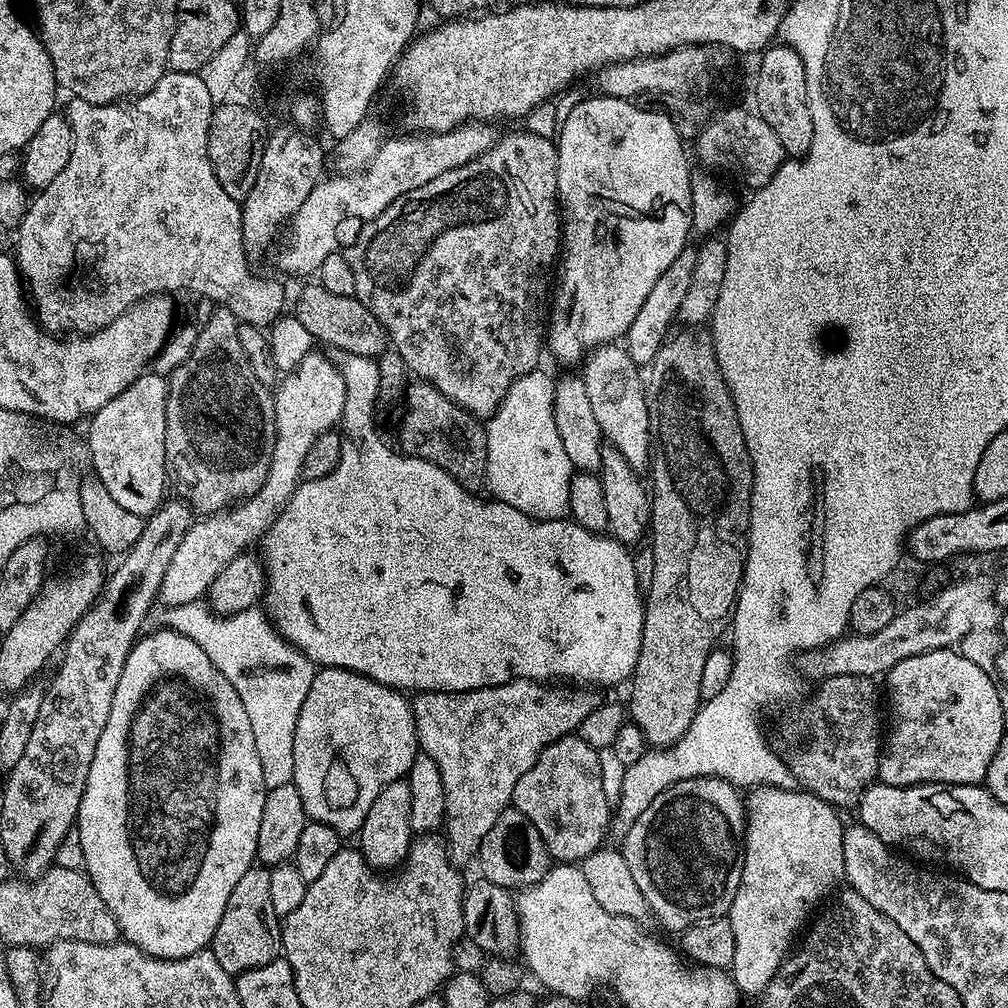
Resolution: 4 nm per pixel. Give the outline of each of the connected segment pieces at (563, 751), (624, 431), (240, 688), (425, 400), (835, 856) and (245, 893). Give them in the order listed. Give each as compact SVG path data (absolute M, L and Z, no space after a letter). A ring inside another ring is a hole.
M578 734L564 736L539 756L531 770L521 776L512 795L511 805L533 822L542 836L548 855L557 863L579 863L596 851L611 825L612 805L606 800L602 785L598 750L583 742Z
M619 343L601 344L585 355L582 361L582 379L586 395L598 418L601 437L622 454L635 470L647 469L652 451L652 431L646 410L646 398L642 380L636 377L638 366L628 357L628 351ZM636 371L636 372L635 372Z
M197 602L168 608L166 614L167 627L193 640L226 678L226 682L234 686L246 710L246 718L250 720L254 750L258 752L265 789L291 784L294 726L298 726L298 714L302 710L302 702L306 702L306 694L310 694L310 682L314 682L317 665L289 644L259 607L222 617Z
M412 382L407 385L408 393L404 396L404 417L400 420L400 445L399 451L406 456L422 458L438 470L446 470L458 486L465 488L467 492L479 493L485 487L484 475L486 474L486 434L485 425L475 416L471 416L466 410L462 410L450 398L433 387L432 384Z
M756 786L749 792L752 793L746 796L742 878L726 918L730 922L730 930L734 930L734 962L730 969L732 981L741 993L760 994L776 976L786 954L793 951L794 941L801 935L800 927L804 923L805 927L813 913L841 887L845 879L842 842L846 824L840 821L841 813L837 809L811 792L767 786Z
M254 866L242 874L241 880L230 890L230 902L222 910L222 922L214 930L210 950L229 974L239 974L266 966L277 959L280 948L281 917L274 914L274 905L270 902L270 871L264 866Z

